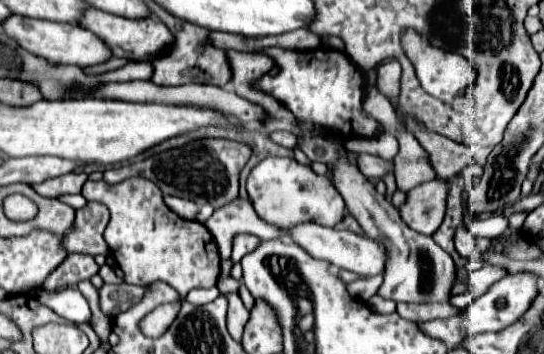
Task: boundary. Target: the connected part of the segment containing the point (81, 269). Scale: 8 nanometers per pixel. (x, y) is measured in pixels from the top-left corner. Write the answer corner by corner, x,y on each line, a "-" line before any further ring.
71,253
67,257
67,261
63,261
63,265
59,265
59,269
55,269
55,273
51,273
51,277
47,277
45,291
55,291
61,285
73,287
83,279
91,279
97,271
99,271
99,265
95,263
95,259
91,255

